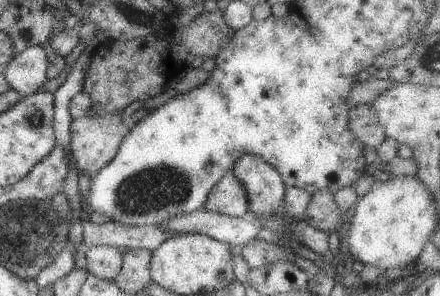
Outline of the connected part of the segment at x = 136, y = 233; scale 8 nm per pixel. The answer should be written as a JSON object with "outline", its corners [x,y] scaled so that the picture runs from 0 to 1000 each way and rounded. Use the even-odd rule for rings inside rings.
{"outline":[[[255,743],[186,750],[186,821],[207,831],[252,831],[277,845],[334,841],[345,848],[386,794],[359,764],[284,764]]]}

